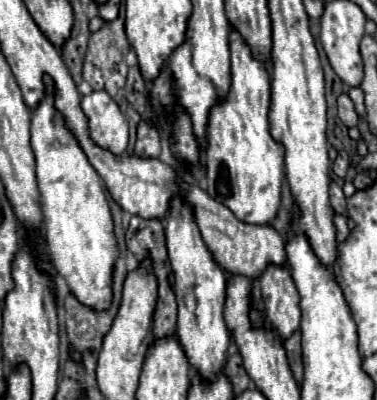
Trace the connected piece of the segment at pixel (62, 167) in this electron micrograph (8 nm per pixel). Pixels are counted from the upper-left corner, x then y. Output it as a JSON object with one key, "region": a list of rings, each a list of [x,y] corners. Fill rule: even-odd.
{"region":[[[45,76],[47,96],[31,118],[31,148],[37,162],[37,184],[43,208],[47,252],[55,270],[65,278],[71,294],[87,308],[103,312],[113,300],[113,268],[119,248],[113,232],[113,218],[99,174],[89,164],[75,136],[65,128],[53,106],[53,82]]]}

